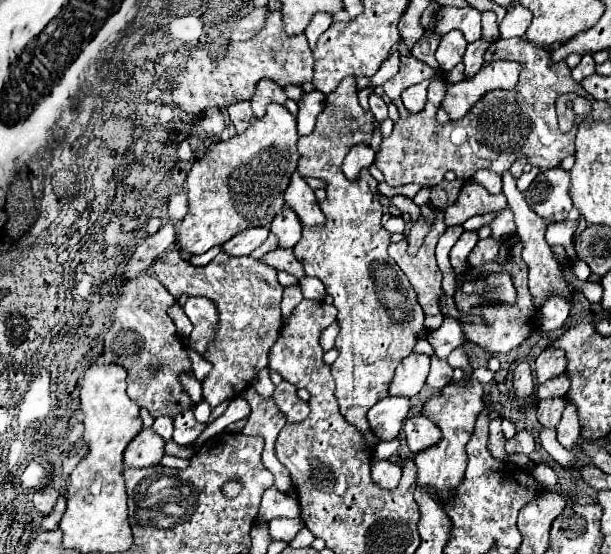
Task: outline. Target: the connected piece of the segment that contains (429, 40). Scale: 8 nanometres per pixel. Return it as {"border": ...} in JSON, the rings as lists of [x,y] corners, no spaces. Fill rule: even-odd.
{"border":[[[425,31],[425,35],[423,35],[423,37],[415,43],[415,47],[411,49],[411,55],[417,57],[417,59],[421,59],[421,61],[425,61],[425,63],[431,65],[431,67],[435,67],[435,69],[437,69],[437,75],[439,75],[441,79],[445,79],[445,73],[439,69],[439,65],[437,65],[437,61],[435,61],[435,49],[437,49],[439,41],[441,41],[439,35],[433,35],[433,33]]]}

